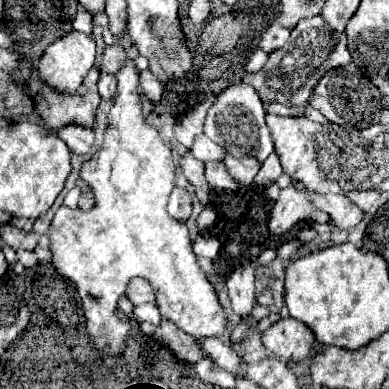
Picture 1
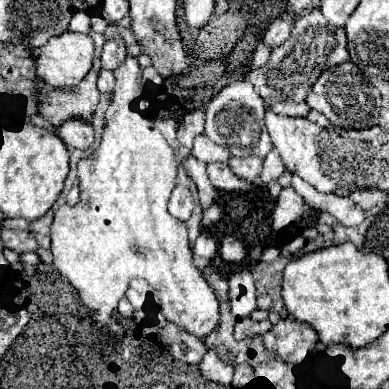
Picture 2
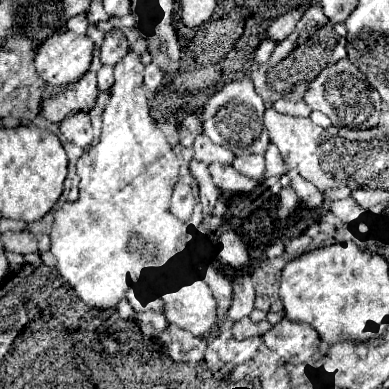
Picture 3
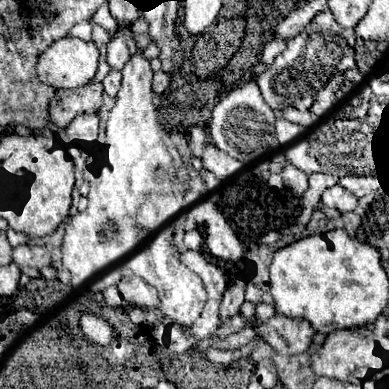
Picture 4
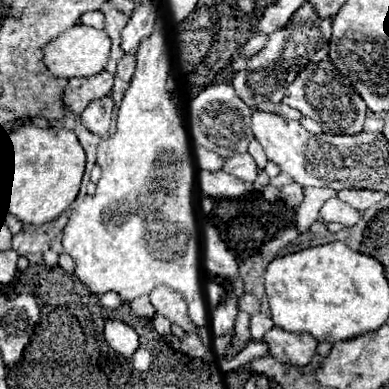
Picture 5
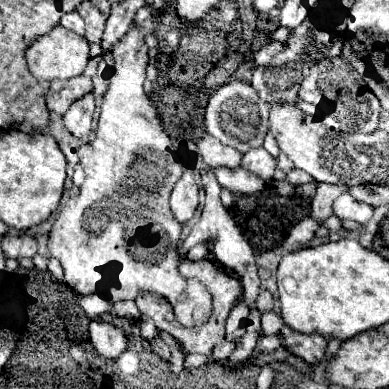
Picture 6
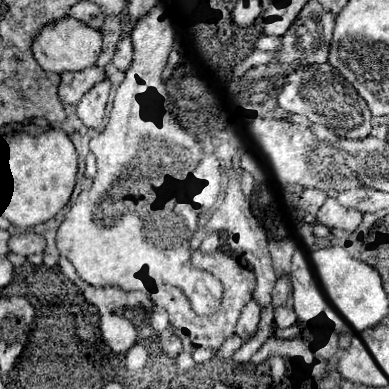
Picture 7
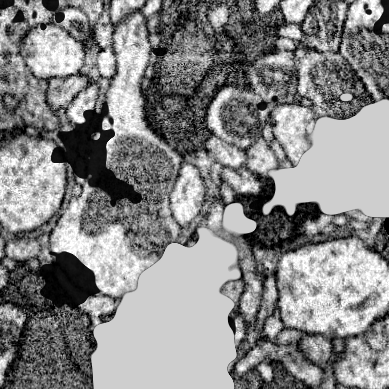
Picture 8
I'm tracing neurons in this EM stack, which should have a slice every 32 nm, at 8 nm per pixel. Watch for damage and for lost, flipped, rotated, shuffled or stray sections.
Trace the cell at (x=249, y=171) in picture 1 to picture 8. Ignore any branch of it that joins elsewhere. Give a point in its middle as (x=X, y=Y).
(x=261, y=160)

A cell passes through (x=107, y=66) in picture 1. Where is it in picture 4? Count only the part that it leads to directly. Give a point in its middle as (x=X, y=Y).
(x=124, y=46)

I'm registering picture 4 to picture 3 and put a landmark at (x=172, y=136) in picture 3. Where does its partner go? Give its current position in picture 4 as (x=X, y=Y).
(x=179, y=144)

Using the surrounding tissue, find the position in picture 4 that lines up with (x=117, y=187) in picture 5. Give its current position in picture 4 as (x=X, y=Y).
(x=108, y=200)

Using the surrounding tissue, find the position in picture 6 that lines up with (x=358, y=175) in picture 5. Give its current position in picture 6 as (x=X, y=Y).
(x=372, y=172)

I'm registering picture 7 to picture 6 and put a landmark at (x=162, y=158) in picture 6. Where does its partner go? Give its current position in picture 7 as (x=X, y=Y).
(x=177, y=149)

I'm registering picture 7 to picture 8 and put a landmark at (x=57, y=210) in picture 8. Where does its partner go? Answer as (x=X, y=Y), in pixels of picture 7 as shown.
(x=66, y=204)

